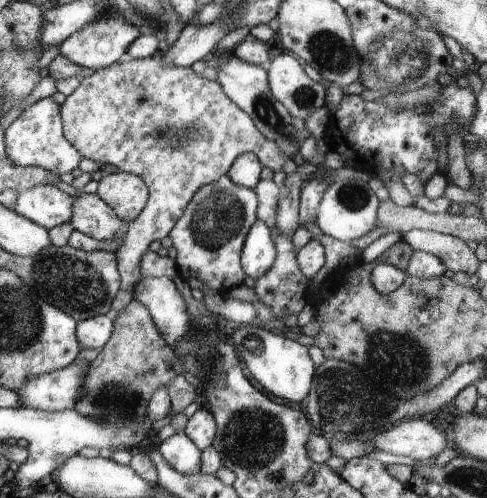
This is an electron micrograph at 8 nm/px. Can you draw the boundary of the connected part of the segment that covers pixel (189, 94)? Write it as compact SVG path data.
M158 55L97 69L94 74L81 80L81 86L61 104L61 119L66 140L80 151L83 158L91 158L101 165L116 166L122 172L138 175L149 187L148 206L128 223L127 234L116 250L121 288L113 300L111 316L116 316L134 299L133 292L141 279L141 260L150 244L169 236L177 220L185 214L193 196L202 187L226 175L233 163L246 153L255 154L262 166L271 168L274 173L282 169L288 159L275 140L257 127L249 113L229 99L218 81L197 75L191 67L166 65Z

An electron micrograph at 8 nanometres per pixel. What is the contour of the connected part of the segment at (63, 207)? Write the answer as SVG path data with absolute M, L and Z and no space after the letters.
M38 185L18 195L14 211L52 230L73 218L74 197L54 185Z

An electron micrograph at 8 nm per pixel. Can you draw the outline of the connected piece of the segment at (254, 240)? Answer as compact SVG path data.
M257 219L250 228L245 240L244 250L241 251L241 265L250 278L261 277L276 258L276 247L271 235L271 228Z

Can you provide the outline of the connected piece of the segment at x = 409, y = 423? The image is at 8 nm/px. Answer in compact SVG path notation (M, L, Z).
M423 418L404 419L400 424L395 424L386 431L373 432L372 435L375 436L374 439L366 442L372 443L377 449L396 455L410 456L424 462L434 461L441 452L444 452L444 448L451 447L447 435Z

